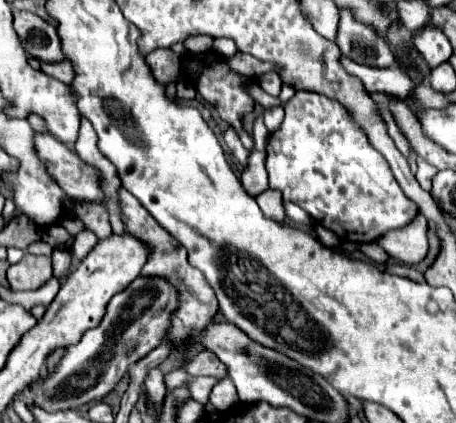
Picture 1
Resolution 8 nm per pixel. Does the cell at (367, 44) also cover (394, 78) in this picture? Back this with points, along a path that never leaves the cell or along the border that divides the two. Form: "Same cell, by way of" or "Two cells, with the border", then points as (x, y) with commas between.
Two cells, with the border (341, 55), (347, 56), (348, 58), (350, 58), (351, 61), (359, 62), (364, 66), (376, 67), (379, 69), (391, 68), (395, 65)

